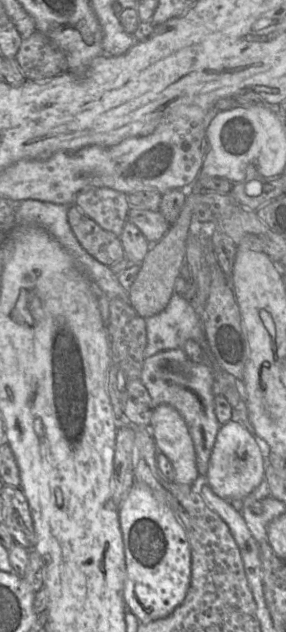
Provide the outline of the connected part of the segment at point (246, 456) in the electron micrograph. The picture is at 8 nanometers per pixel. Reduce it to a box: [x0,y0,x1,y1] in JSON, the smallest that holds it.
[206,421,266,500]

